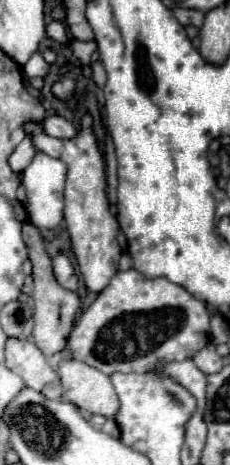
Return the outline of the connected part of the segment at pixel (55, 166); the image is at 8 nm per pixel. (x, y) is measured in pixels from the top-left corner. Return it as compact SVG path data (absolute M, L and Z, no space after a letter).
M37 152L23 172L27 210L39 230L53 230L63 220L63 190L67 164Z

